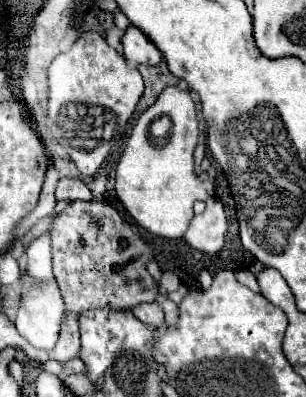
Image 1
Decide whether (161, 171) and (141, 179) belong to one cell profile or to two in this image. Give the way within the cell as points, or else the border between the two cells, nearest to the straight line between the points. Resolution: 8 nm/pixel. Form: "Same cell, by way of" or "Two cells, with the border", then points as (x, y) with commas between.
Same cell, by way of (149, 173)

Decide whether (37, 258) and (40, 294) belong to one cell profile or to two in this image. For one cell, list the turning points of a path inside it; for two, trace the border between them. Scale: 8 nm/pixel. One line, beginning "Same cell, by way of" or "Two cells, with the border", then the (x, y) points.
Two cells, with the border (24, 259), (26, 259), (26, 267), (28, 269), (30, 279), (33, 279), (36, 283), (47, 283), (48, 281), (55, 280)

